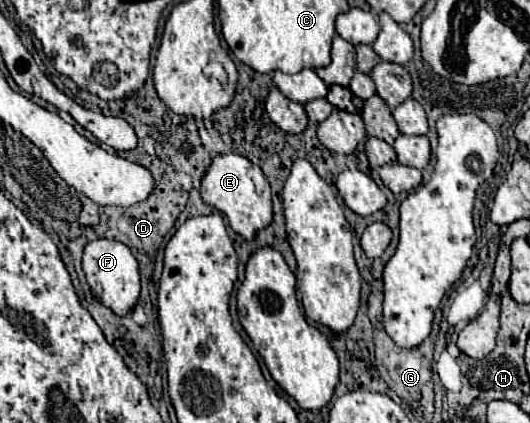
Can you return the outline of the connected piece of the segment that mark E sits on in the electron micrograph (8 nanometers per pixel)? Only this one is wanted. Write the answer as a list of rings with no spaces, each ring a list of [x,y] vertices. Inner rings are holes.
[[[236,153],[216,155],[212,159],[212,165],[206,171],[206,175],[202,179],[202,187],[200,187],[204,203],[218,209],[222,215],[226,215],[230,227],[244,241],[252,241],[260,229],[264,229],[272,223],[272,217],[274,217],[268,181],[264,179],[264,191],[262,193],[256,191],[256,183],[250,175],[250,169],[252,169],[252,163],[242,155],[236,155]]]

